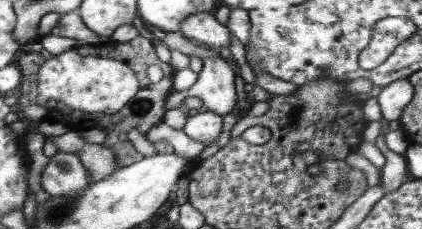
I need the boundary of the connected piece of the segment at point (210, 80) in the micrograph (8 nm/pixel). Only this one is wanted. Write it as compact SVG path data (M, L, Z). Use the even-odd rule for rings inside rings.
M223 58L204 59L197 81L189 89L172 94L164 107L166 111L172 110L187 96L199 97L209 111L224 117L237 102L235 76L233 68Z

